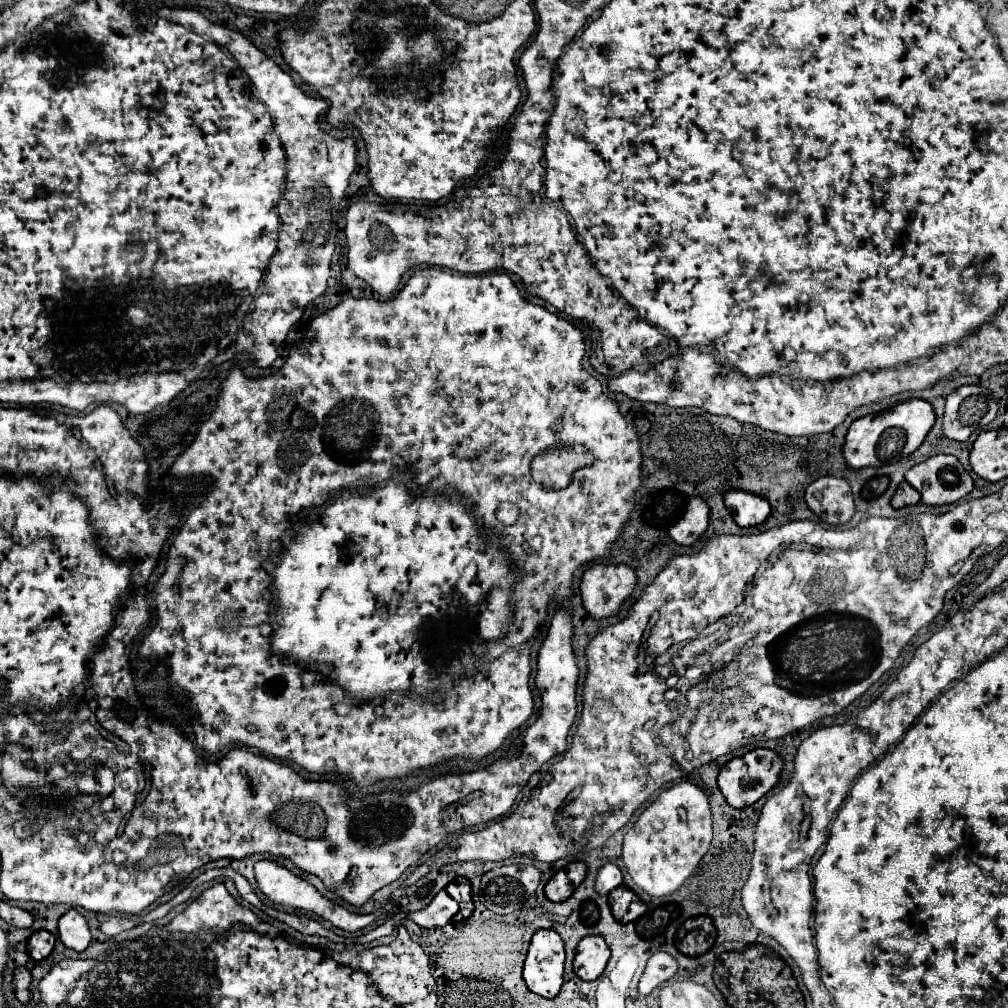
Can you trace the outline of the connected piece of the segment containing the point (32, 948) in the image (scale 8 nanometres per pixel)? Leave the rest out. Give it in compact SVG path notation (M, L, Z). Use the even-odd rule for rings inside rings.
M37 930L31 934L31 938L27 942L29 956L35 960L45 960L53 952L53 944L55 944L55 936L51 932Z

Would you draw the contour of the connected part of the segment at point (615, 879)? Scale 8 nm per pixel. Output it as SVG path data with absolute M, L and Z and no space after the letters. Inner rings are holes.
M605 864L599 874L597 874L597 884L595 884L595 890L599 894L609 894L613 888L621 886L623 884L623 874L619 870L617 864Z

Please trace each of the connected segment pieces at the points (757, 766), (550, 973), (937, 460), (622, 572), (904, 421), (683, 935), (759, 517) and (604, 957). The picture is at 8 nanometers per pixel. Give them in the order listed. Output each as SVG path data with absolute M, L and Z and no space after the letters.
M755 748L751 752L747 752L741 758L733 758L731 762L727 762L721 772L719 772L719 788L725 796L725 800L733 806L733 808L745 808L755 804L763 794L767 794L779 780L779 772L783 768L783 760L767 748Z
M537 930L527 952L523 980L527 988L543 998L555 998L563 986L565 948L557 932Z
M937 454L921 464L917 464L915 468L911 468L905 474L905 480L921 494L921 502L925 506L943 506L943 504L953 504L961 498L965 498L971 490L973 490L973 480L971 476L965 472L965 468L959 464L959 460L955 456L945 456L945 454Z
M597 564L583 574L581 596L583 606L593 618L615 616L625 598L635 590L637 576L629 566Z
M907 400L885 412L863 416L855 420L847 430L845 444L843 444L843 458L847 460L849 468L855 470L893 464L895 460L913 454L921 446L921 442L925 440L933 424L935 424L935 412L933 406L925 400Z
M693 916L677 934L677 948L687 956L701 956L713 946L715 936L717 930L709 916Z
M727 492L725 494L725 506L731 510L733 520L741 528L751 528L763 524L769 514L771 506L761 496L749 494L749 492Z
M587 936L579 942L573 960L575 972L581 980L597 980L609 960L609 946L603 936Z

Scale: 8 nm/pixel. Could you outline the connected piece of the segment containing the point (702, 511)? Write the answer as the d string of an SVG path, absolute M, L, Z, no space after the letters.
M689 498L685 514L679 518L677 524L669 528L669 536L679 546L693 546L701 538L701 534L707 530L707 522L709 522L707 504L699 498Z

